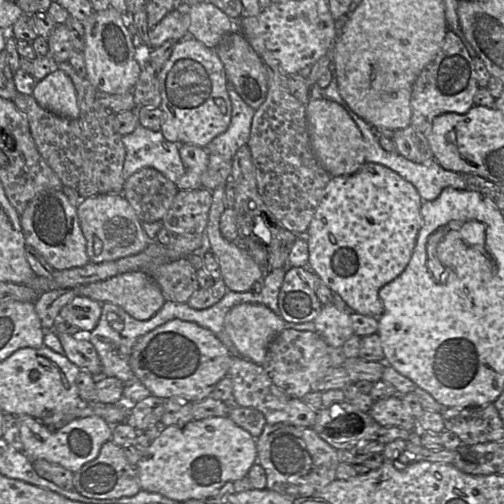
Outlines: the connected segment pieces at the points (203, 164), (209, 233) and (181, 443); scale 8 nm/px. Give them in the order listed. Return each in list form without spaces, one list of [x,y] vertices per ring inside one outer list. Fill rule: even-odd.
[[[180,144],[179,154],[185,168],[176,186],[179,190],[202,188],[201,178],[207,169],[209,157],[204,148],[192,144]]]
[[[225,186],[217,187],[211,194],[212,205],[205,230],[206,247],[217,258],[228,291],[251,291],[253,285],[263,279],[266,271],[246,251],[226,240],[220,232],[220,218],[226,209]]]
[[[228,416],[192,420],[184,425],[161,427],[158,437],[136,465],[141,490],[157,493],[169,499],[185,502],[189,499],[206,499],[227,482],[246,477],[257,462],[256,439],[237,426]]]

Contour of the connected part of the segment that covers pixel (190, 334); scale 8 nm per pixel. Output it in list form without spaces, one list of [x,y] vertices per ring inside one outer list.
[[[173,319],[142,336],[134,345],[130,367],[151,395],[164,399],[198,402],[207,397],[215,385],[228,374],[232,354],[209,329],[194,322]]]

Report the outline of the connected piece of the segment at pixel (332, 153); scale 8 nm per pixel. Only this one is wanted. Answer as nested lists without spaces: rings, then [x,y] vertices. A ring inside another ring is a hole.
[[[326,98],[309,99],[306,119],[312,151],[322,168],[332,177],[351,175],[366,162],[363,135],[343,106]]]

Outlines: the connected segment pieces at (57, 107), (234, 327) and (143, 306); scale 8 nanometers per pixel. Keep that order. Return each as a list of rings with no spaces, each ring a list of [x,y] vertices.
[[[54,69],[42,80],[36,81],[32,95],[42,108],[53,114],[69,119],[79,118],[79,106],[75,87],[71,78],[60,69]]]
[[[241,303],[225,316],[224,326],[239,356],[262,365],[273,339],[285,329],[286,321],[267,306],[259,303]]]
[[[144,271],[127,272],[73,288],[79,296],[114,304],[142,321],[152,318],[166,302],[159,285]]]

